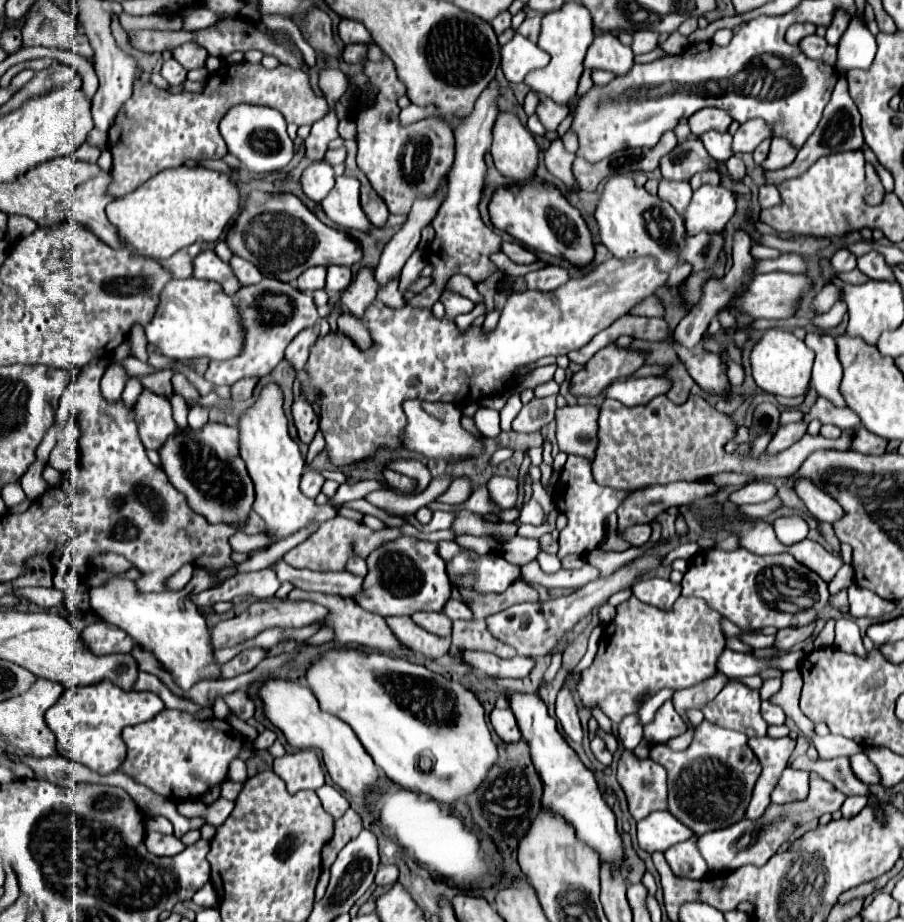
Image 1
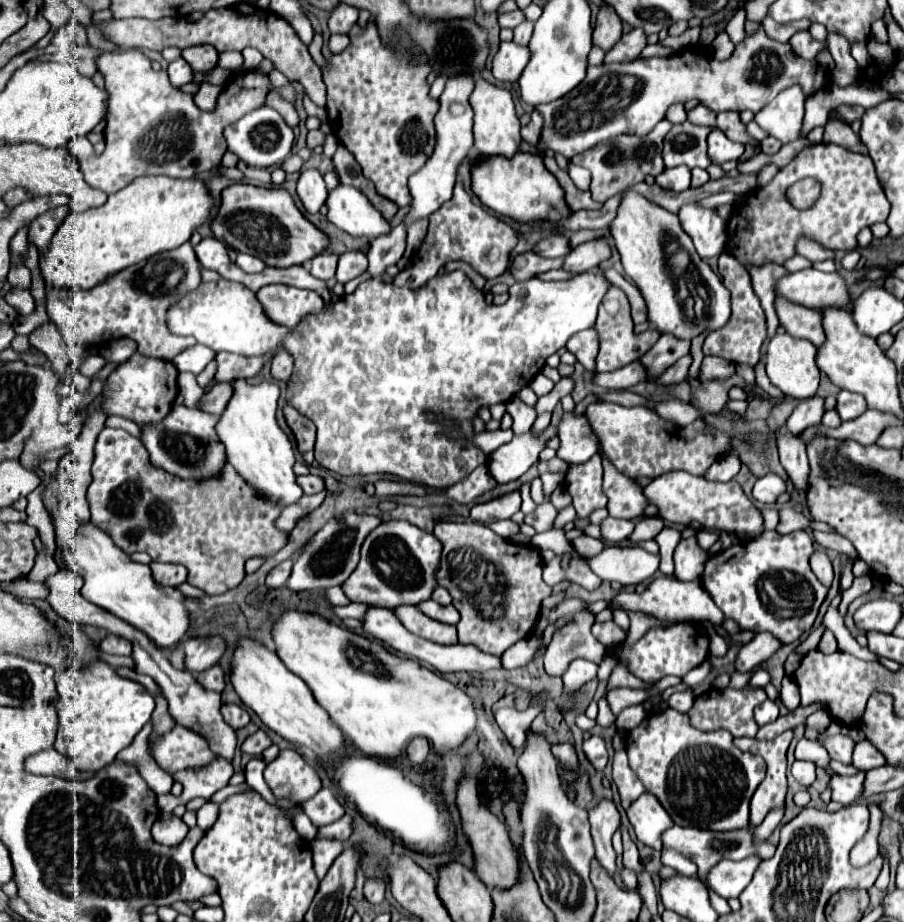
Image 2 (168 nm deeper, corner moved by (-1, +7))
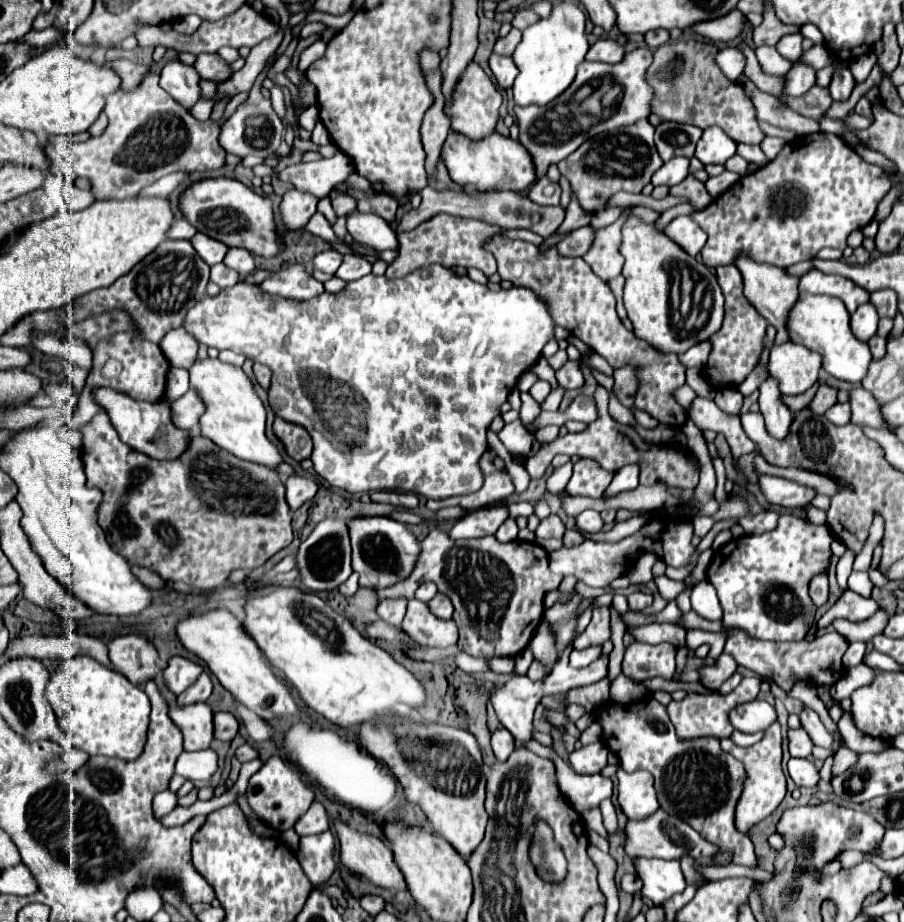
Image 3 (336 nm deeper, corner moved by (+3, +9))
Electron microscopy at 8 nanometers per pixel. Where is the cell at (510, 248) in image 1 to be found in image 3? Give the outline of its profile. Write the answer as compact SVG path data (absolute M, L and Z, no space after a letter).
M583 226L569 232L563 240L559 240L557 250L565 256L583 256L591 248L593 240L595 240L595 230L591 226Z

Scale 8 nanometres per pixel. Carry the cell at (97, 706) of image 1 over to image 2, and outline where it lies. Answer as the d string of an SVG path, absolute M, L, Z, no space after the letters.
M97 662L87 670L69 668L55 676L57 682L57 740L55 750L69 756L79 770L97 772L109 766L127 748L135 734L149 722L155 700L139 682L121 678L109 664Z

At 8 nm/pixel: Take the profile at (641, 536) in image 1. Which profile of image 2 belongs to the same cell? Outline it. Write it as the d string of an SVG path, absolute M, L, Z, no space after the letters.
M607 518L601 524L601 532L603 538L609 542L621 542L627 540L631 536L631 532L635 530L635 522L633 520L621 520L621 518Z

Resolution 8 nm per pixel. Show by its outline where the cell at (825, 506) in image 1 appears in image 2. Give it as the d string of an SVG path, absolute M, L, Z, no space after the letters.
M785 432L785 440L781 440L779 448L779 458L783 468L787 470L793 486L801 492L807 492L811 488L809 484L809 460L807 460L807 450L797 440L797 436Z

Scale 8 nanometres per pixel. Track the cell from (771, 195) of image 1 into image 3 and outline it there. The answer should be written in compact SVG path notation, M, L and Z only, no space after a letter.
M740 143L737 145L737 154L749 162L759 162L760 167L769 162L759 145Z

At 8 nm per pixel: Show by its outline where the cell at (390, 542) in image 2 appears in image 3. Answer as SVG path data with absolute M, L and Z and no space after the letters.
M361 516L347 522L351 548L353 548L353 570L359 572L359 586L365 588L387 588L405 580L413 570L413 560L417 560L419 544L409 528L387 516Z

